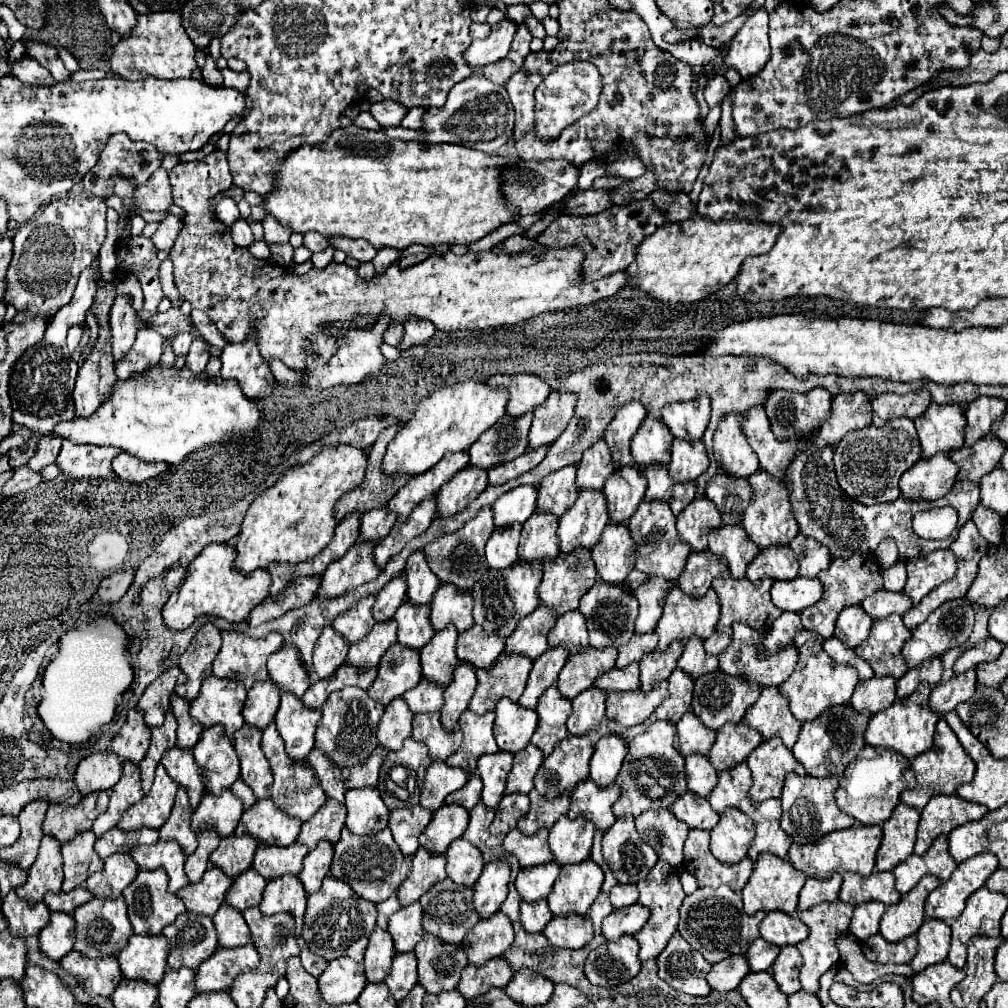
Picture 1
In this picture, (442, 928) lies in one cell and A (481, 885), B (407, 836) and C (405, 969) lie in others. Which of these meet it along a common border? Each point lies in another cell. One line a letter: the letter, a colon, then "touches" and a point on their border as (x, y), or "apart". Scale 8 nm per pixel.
A: touches (473, 905)
B: apart
C: apart

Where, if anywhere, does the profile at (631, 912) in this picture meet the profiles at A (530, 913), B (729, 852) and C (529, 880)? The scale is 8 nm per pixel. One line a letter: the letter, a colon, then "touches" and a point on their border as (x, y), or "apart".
A: apart
B: apart
C: apart

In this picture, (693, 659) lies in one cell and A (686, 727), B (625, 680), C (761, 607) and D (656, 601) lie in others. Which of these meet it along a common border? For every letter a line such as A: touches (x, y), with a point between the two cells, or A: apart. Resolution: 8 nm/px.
A: apart
B: apart
C: touches (706, 651)
D: apart

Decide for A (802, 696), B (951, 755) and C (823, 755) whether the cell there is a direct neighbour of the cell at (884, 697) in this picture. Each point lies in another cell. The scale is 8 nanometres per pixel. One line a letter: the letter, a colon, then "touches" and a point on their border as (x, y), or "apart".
A: touches (853, 692)
B: apart
C: touches (860, 711)

